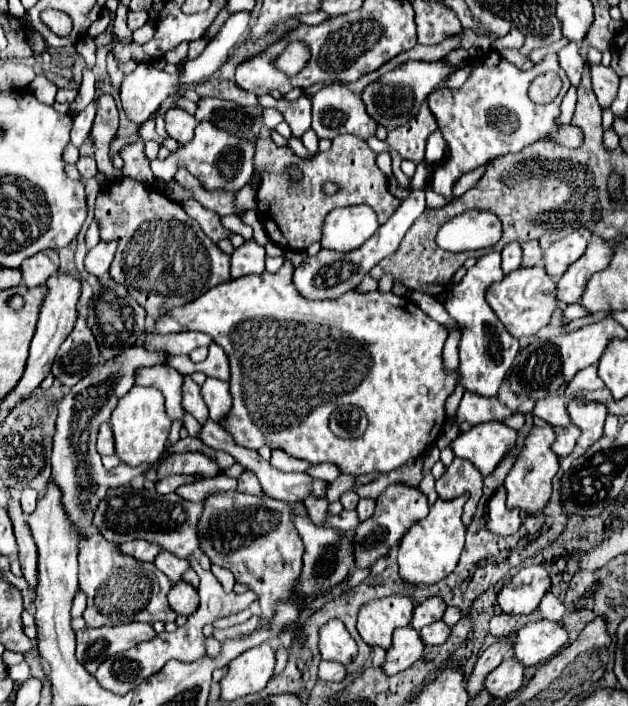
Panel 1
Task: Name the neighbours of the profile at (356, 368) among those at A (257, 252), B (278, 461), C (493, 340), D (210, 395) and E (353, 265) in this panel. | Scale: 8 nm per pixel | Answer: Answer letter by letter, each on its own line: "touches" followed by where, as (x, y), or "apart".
A: touches (247, 274)
B: touches (292, 456)
C: touches (459, 376)
D: touches (231, 401)
E: touches (316, 299)

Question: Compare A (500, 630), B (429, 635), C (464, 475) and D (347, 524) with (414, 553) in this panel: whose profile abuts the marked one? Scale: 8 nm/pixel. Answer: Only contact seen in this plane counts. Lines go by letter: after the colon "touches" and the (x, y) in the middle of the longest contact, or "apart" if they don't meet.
A: apart
B: apart
C: touches (463, 505)
D: apart

